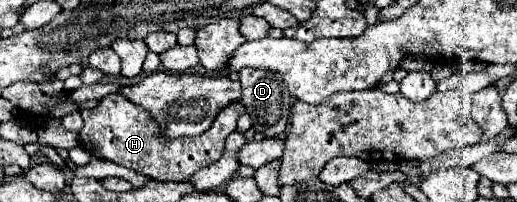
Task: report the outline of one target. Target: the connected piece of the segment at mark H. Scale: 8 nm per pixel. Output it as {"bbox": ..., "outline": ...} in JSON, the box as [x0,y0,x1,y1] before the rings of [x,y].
{"bbox":[80,93,246,181],"outline":[[[112,93],[104,97],[98,107],[82,111],[84,127],[80,131],[80,147],[90,155],[114,161],[116,165],[144,173],[156,181],[188,181],[196,171],[212,165],[222,157],[226,137],[236,129],[238,117],[246,111],[240,101],[232,101],[218,115],[212,127],[198,137],[180,137],[174,141],[156,141],[156,125],[150,113],[140,105],[130,103],[126,97]]]}

